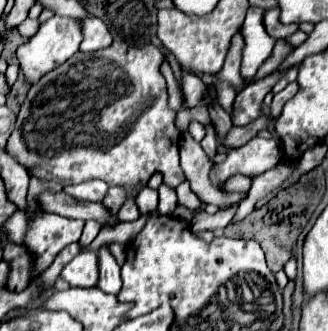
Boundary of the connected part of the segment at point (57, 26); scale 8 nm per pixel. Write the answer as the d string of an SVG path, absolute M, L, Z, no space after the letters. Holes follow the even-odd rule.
M52 16L48 22L40 24L38 32L16 50L16 58L20 62L20 68L24 72L26 82L28 84L36 84L36 80L40 80L46 72L50 72L52 68L60 66L60 62L66 62L70 56L74 56L78 52L80 42L82 42L80 20ZM48 40L54 40L54 42L48 42Z

